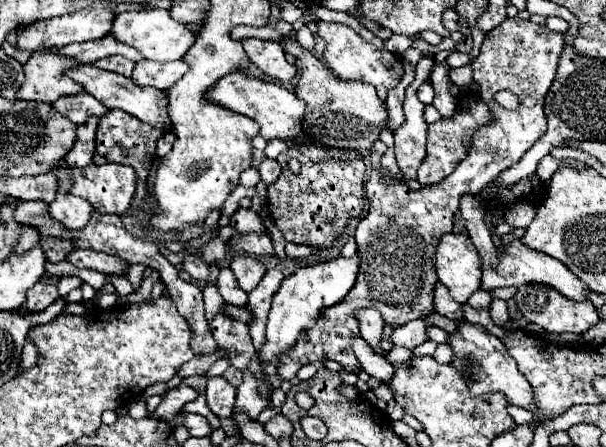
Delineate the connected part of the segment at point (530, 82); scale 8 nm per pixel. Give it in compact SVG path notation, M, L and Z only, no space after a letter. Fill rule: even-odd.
M521 17L505 19L499 27L485 35L481 53L473 61L473 79L481 87L479 97L493 111L493 123L477 129L467 159L461 161L457 169L437 185L413 191L403 181L397 181L393 175L389 175L385 169L373 169L367 183L369 213L359 221L355 231L357 249L361 251L357 283L341 303L325 307L317 323L297 337L297 345L281 355L281 363L277 369L281 379L289 381L305 363L323 359L333 359L345 371L359 373L361 363L351 347L351 341L359 333L355 309L373 307L381 313L385 321L379 343L381 351L391 349L389 337L397 325L435 313L433 285L437 281L437 275L433 269L433 257L437 253L439 237L453 231L453 215L459 209L461 195L473 195L475 189L483 189L503 169L517 163L523 153L547 131L543 101L555 79L557 61L563 47L563 33L555 33L547 25L537 25ZM501 89L507 89L519 97L519 107L515 111L503 109L493 101L493 95ZM385 181L389 181L389 185L385 185Z

